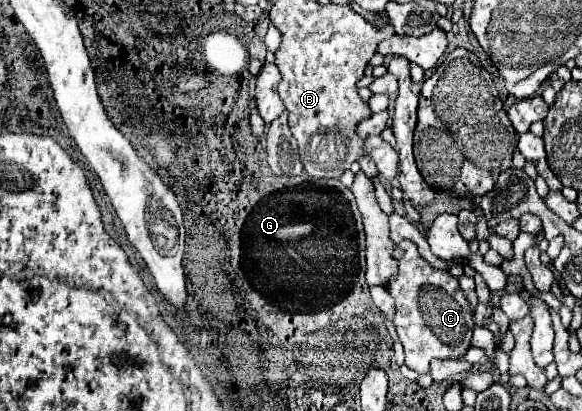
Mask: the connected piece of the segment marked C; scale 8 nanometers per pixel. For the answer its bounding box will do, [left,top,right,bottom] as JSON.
[387,240,475,374]

